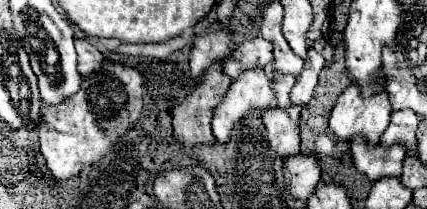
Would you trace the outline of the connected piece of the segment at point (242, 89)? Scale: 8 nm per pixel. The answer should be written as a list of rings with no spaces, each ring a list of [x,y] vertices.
[[[262,68],[244,70],[228,88],[222,102],[214,108],[212,114],[212,134],[218,144],[224,144],[230,136],[230,130],[236,122],[246,118],[254,108],[268,108],[274,102],[270,90],[270,80]]]

